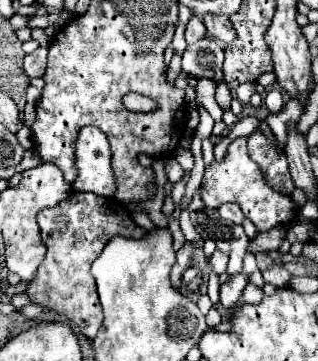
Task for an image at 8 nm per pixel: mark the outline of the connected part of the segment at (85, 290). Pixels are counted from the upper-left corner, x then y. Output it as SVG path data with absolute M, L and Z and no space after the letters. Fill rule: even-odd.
M72 193L54 209L42 211L40 235L48 251L38 267L34 281L26 289L28 299L74 321L88 339L94 339L102 325L102 307L96 293L96 281L90 275L90 265L112 237L124 235L140 239L146 233L148 231L138 227L132 221L128 209L122 207L122 203L116 199L106 199L94 193Z

